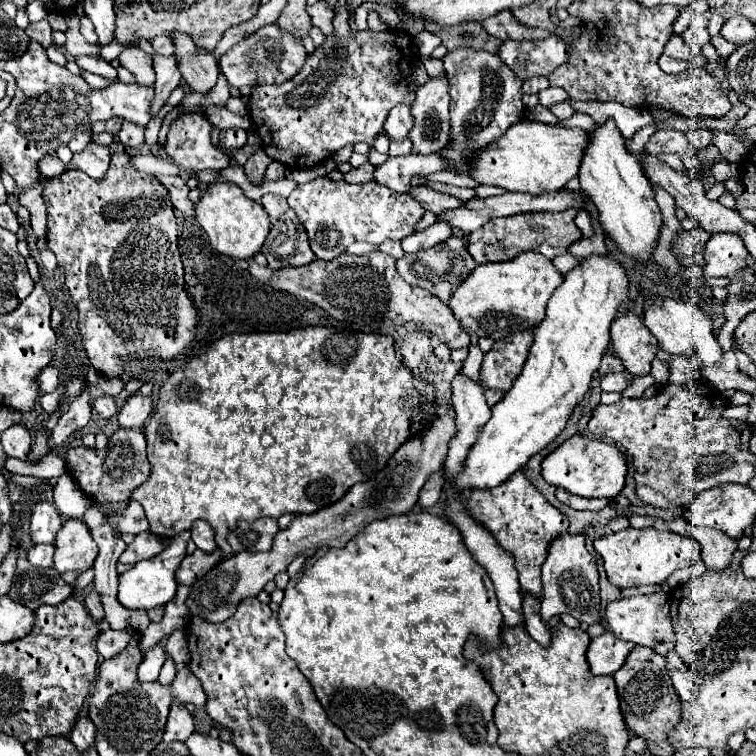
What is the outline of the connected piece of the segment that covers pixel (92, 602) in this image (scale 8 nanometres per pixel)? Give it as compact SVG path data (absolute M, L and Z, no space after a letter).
M89 592L89 594L85 596L85 606L87 606L87 610L89 610L89 614L91 614L93 618L97 618L97 620L103 618L103 606L101 606L101 602L99 602L97 592Z

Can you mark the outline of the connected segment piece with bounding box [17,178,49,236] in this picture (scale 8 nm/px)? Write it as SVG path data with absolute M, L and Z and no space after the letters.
M41 178L37 184L33 184L33 188L17 194L17 202L31 212L31 228L37 236L47 234L47 224L45 224L47 212L45 212L45 204L43 204L43 198L41 198L41 190L45 188L45 184L43 184L45 180L49 180L49 178Z

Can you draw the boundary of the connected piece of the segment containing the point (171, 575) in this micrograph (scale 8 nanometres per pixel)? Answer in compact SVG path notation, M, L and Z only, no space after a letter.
M189 530L177 534L171 540L171 546L165 548L161 554L157 554L151 560L141 560L131 570L119 574L117 600L121 602L121 606L125 606L129 610L149 610L149 608L165 606L175 596L175 590L177 590L175 570L181 564L181 560L185 558L185 546L187 546L187 540L189 538L191 538L191 532Z

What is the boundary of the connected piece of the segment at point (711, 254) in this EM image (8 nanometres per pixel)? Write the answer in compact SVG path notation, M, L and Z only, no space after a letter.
M711 234L703 248L703 276L733 276L737 270L747 266L749 252L741 238L735 234Z

